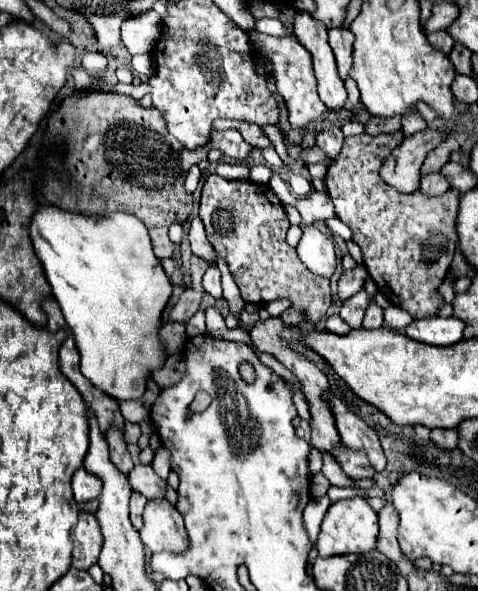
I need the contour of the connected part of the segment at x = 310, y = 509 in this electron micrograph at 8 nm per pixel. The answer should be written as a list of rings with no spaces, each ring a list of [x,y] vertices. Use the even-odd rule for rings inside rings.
[[[323,496],[323,498],[313,498],[309,500],[305,512],[303,512],[303,520],[305,520],[305,530],[309,534],[309,540],[311,540],[311,550],[309,550],[309,562],[313,562],[317,558],[317,548],[315,548],[315,542],[317,542],[317,536],[321,532],[321,522],[327,514],[327,508],[331,506],[329,498]]]

